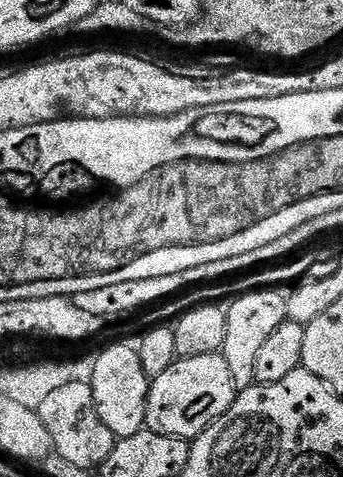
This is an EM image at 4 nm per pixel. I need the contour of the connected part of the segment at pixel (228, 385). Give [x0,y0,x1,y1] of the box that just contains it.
[146,353,235,441]

